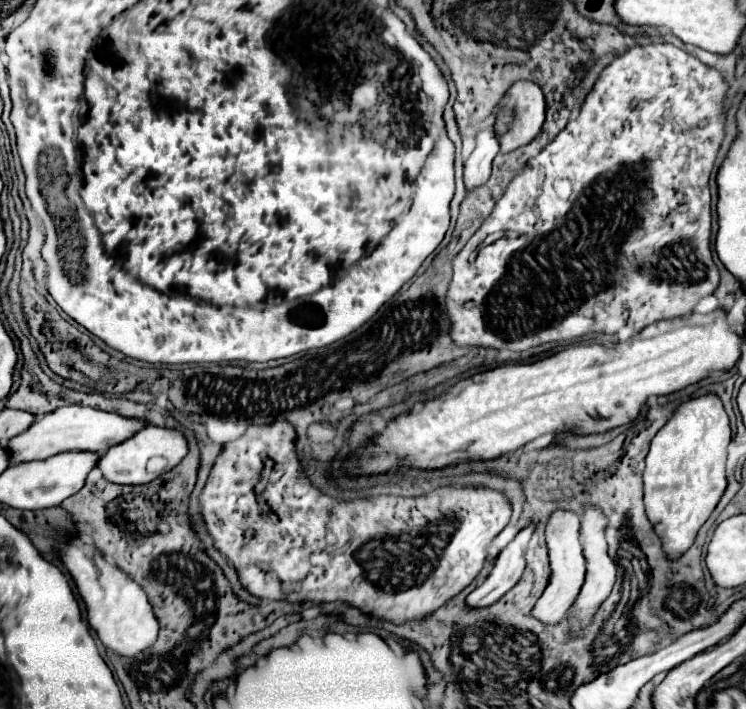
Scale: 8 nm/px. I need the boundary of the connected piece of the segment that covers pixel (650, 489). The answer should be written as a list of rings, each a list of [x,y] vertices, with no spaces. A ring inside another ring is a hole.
[[[714,393],[680,403],[668,423],[652,439],[644,469],[644,503],[654,531],[670,557],[686,551],[698,529],[710,517],[726,489],[726,447],[730,421]]]

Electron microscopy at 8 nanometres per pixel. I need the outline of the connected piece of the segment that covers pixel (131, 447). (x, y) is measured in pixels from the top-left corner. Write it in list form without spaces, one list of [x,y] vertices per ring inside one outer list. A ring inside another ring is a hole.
[[[146,427],[146,429],[138,431],[138,435],[126,439],[124,443],[120,443],[118,447],[110,447],[102,455],[102,463],[98,465],[98,469],[102,471],[104,479],[108,479],[112,483],[140,485],[140,483],[150,483],[152,479],[156,479],[156,477],[172,471],[186,455],[188,455],[188,441],[186,441],[186,437],[184,437],[182,431],[170,429],[170,427]],[[154,457],[164,459],[164,467],[148,471],[146,467],[148,467],[148,463]]]

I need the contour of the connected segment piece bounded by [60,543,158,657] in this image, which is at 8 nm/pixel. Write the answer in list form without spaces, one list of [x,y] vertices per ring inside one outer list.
[[[70,543],[60,545],[60,557],[68,571],[72,573],[78,591],[88,607],[88,623],[98,633],[100,641],[116,651],[118,655],[136,657],[140,651],[150,649],[158,639],[158,619],[152,611],[152,605],[148,603],[146,593],[142,587],[138,587],[134,581],[128,579],[128,575],[118,569],[116,565],[108,563],[102,553],[84,543],[84,549],[78,549]]]

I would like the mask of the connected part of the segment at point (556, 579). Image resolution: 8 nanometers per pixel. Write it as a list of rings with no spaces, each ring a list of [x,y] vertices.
[[[562,509],[552,513],[546,525],[546,543],[548,543],[552,577],[550,577],[550,585],[544,589],[542,597],[538,599],[532,615],[536,619],[542,619],[544,623],[558,623],[560,619],[566,617],[568,609],[574,605],[586,577],[586,559],[580,545],[580,517],[572,511],[562,511]]]

